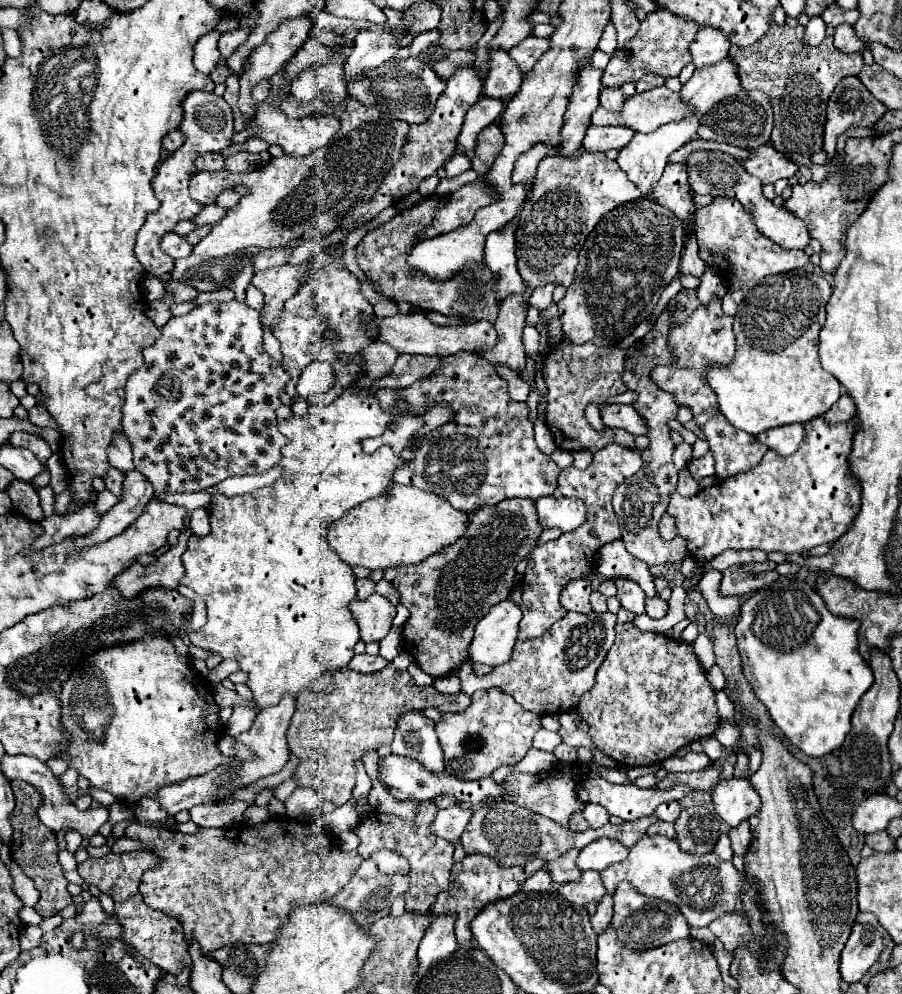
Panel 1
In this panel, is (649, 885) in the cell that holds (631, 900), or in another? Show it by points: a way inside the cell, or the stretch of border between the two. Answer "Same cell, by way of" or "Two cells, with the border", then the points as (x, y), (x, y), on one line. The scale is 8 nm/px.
Two cells, with the border (613, 895), (616, 888), (623, 881), (628, 881), (629, 885), (636, 889), (636, 892), (644, 896), (659, 898), (660, 900), (675, 904), (691, 928)

